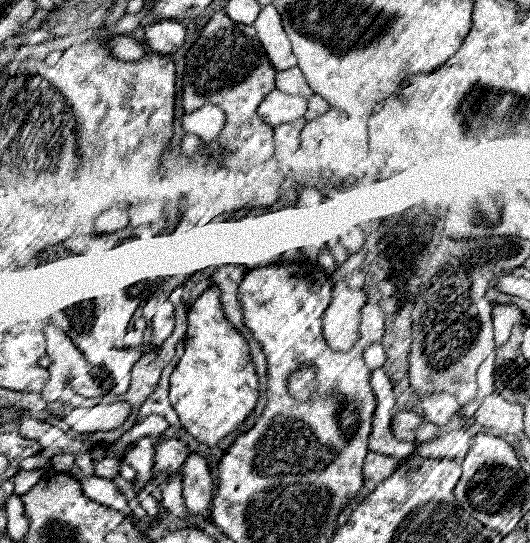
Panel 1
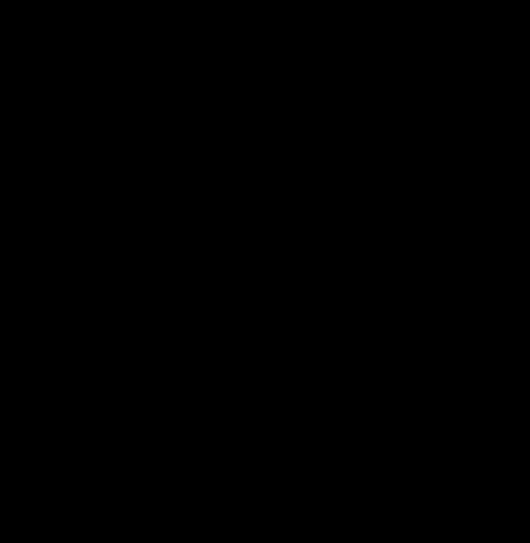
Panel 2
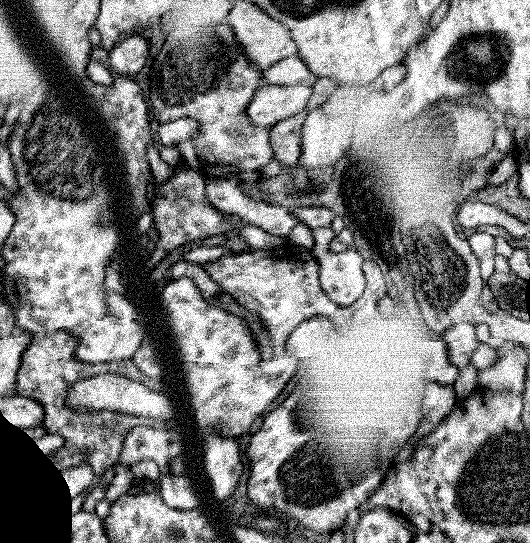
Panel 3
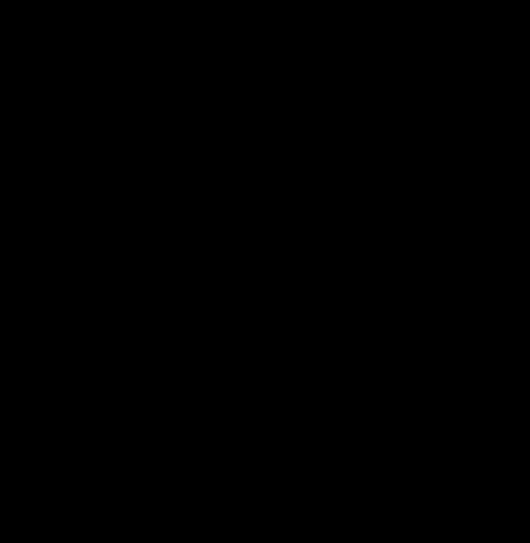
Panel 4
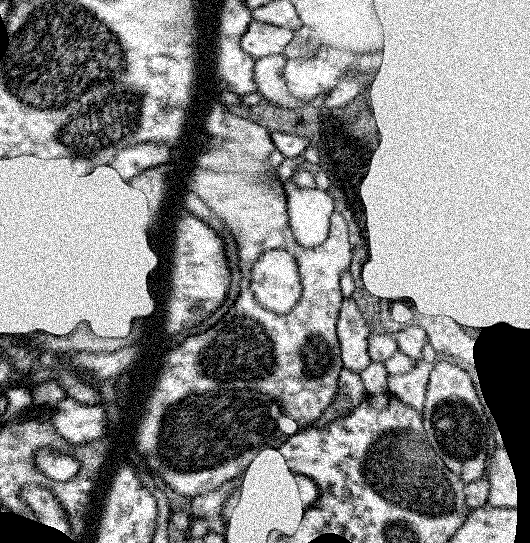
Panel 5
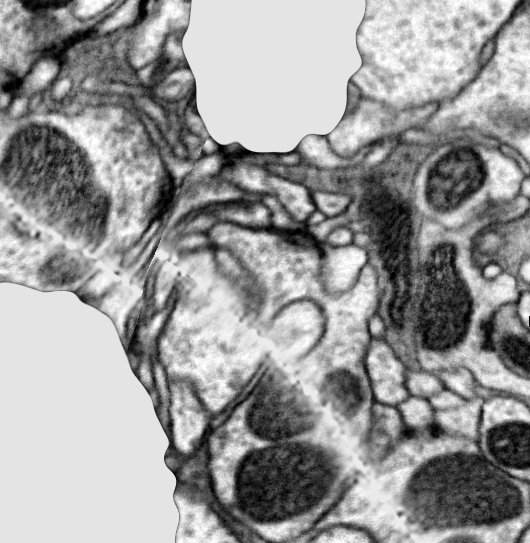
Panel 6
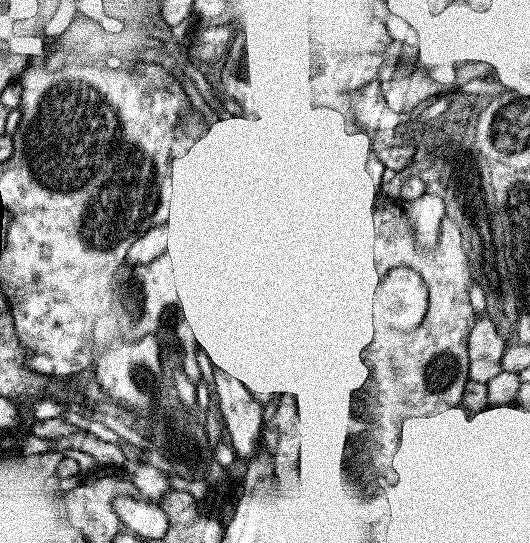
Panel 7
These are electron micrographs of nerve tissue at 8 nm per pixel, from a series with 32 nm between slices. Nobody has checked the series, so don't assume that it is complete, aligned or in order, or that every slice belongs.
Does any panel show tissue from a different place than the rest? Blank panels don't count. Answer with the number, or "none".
none

